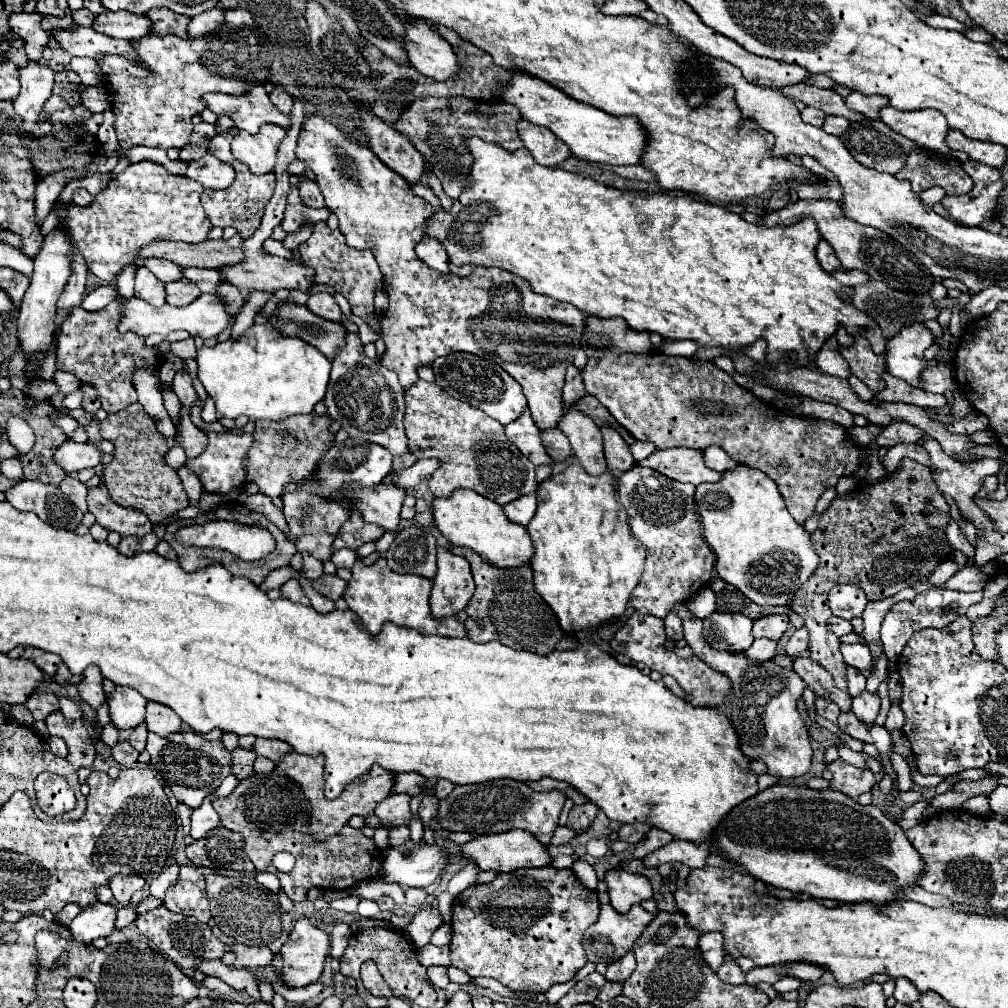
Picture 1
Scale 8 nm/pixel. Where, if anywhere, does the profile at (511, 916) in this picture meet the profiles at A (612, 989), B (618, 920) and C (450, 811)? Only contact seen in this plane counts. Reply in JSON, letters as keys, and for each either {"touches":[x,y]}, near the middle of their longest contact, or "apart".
{"A":"apart","B":{"touches":[585,931]},"C":"apart"}

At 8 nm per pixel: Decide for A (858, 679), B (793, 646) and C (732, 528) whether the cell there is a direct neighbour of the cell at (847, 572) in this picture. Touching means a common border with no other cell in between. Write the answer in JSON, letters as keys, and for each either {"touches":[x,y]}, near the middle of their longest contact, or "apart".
{"A":{"touches":[846,677]},"B":{"touches":[807,634]},"C":{"touches":[812,572]}}

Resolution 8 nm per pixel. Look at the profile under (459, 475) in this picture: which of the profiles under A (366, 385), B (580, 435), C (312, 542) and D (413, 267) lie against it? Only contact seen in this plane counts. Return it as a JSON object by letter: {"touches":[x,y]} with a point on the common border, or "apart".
{"A":{"touches":[403,422]},"B":"apart","C":"apart","D":{"touches":[411,385]}}

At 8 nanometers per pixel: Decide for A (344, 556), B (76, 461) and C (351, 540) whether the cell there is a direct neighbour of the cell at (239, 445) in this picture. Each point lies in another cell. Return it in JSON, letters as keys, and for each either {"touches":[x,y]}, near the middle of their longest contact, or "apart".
{"A":"apart","B":"apart","C":"apart"}

